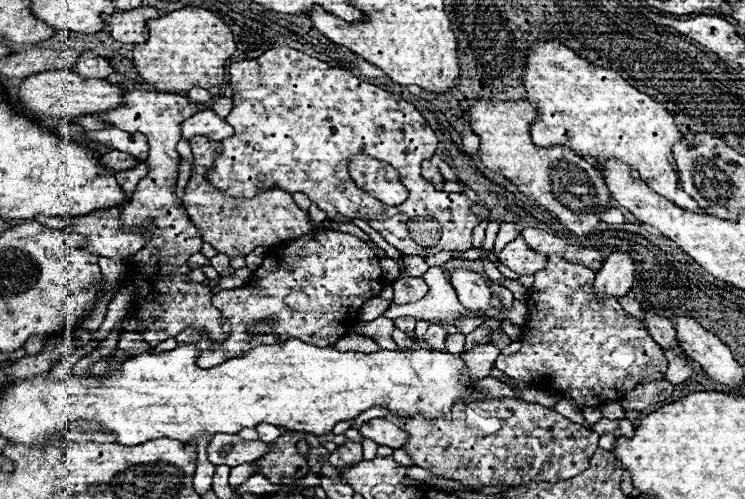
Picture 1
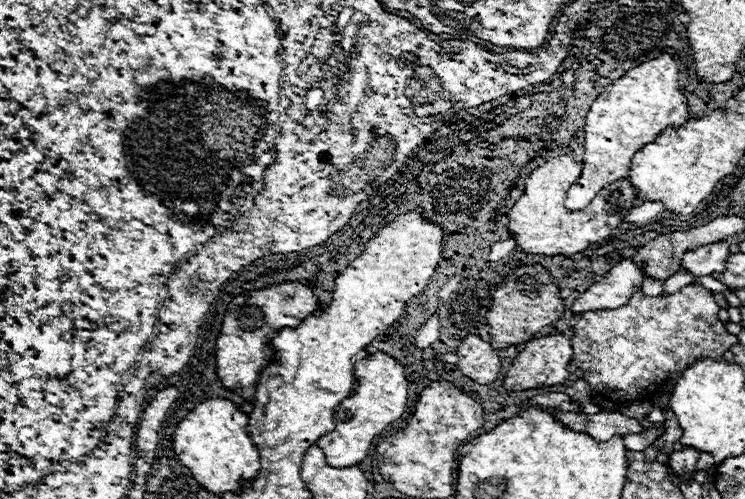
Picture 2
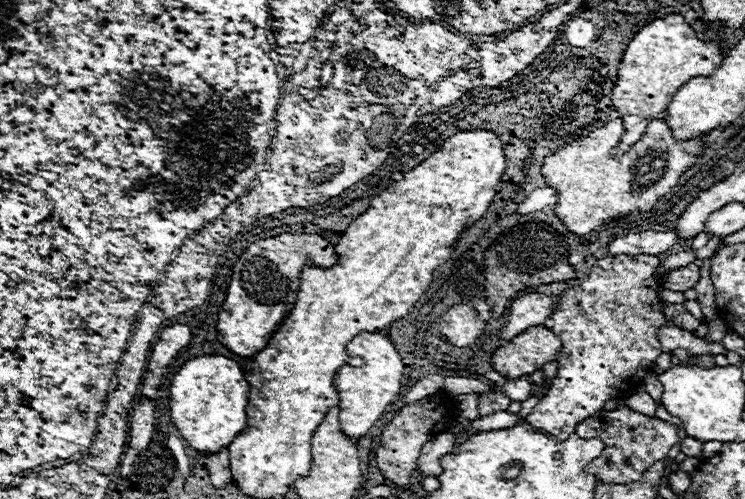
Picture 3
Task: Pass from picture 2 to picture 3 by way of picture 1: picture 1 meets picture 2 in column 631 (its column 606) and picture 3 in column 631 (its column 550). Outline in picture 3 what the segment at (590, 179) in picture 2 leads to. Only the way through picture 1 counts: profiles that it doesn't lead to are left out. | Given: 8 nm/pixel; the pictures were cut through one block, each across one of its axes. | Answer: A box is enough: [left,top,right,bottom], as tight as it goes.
[612,14,724,154]

